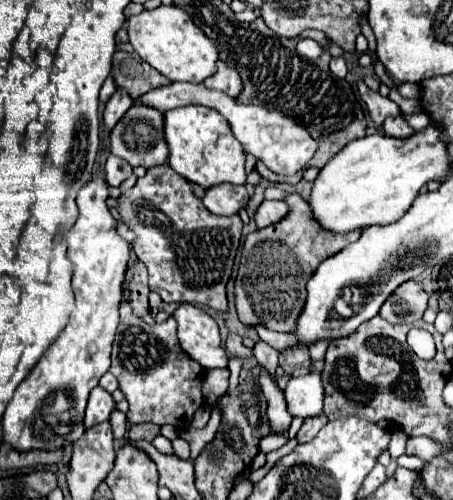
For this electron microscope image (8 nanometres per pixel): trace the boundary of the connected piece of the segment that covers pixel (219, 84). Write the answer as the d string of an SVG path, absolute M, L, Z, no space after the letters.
M223 61L217 63L217 73L213 77L205 79L203 85L209 87L209 89L223 91L223 93L227 93L231 97L241 95L241 87L243 87L241 75L237 75L237 71L233 71L231 67L227 67L227 63L223 63Z

